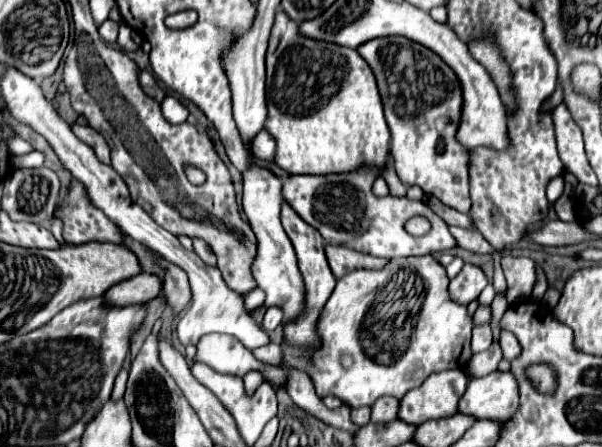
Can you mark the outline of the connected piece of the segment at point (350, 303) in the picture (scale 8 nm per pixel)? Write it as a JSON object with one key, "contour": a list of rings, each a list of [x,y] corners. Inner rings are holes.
{"contour":[[[431,255],[427,257],[407,257],[407,259],[391,259],[389,265],[381,271],[353,271],[347,273],[347,277],[337,281],[335,291],[331,293],[329,301],[325,303],[319,323],[317,323],[317,335],[321,345],[319,347],[287,347],[281,345],[283,349],[283,359],[281,365],[269,365],[261,363],[235,337],[227,335],[207,335],[197,343],[197,353],[193,357],[193,363],[205,363],[213,367],[219,373],[231,373],[243,377],[247,371],[259,371],[263,379],[275,387],[283,387],[287,383],[287,375],[291,369],[305,371],[319,397],[325,395],[335,395],[349,407],[369,407],[375,403],[375,399],[383,395],[391,395],[401,399],[403,393],[407,393],[413,387],[419,387],[431,373],[439,373],[445,369],[455,369],[463,367],[471,359],[471,329],[473,321],[467,313],[467,307],[455,303],[449,297],[447,291],[449,279],[443,269]],[[467,335],[467,357],[463,357],[463,345]]]}

